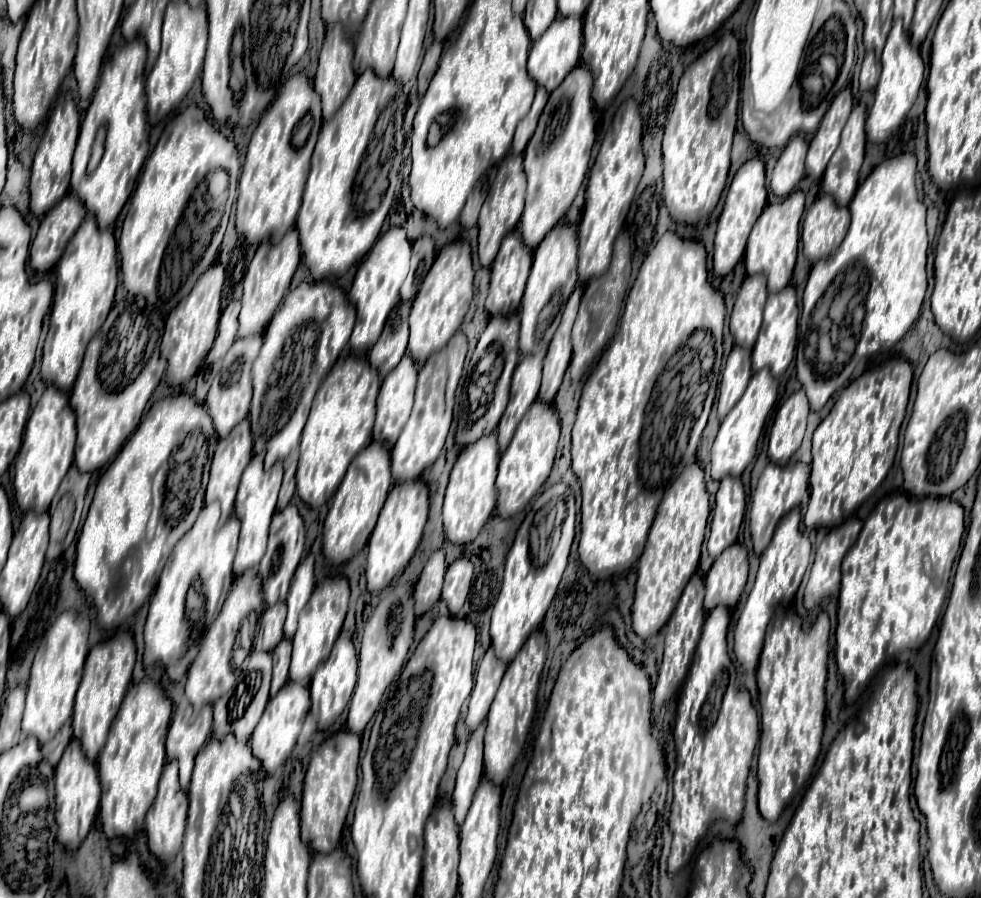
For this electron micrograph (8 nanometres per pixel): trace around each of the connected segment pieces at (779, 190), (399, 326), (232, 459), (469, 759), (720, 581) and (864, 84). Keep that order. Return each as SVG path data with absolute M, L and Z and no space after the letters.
M796 136L788 142L770 180L776 196L786 198L796 188L796 184L802 180L806 152L808 152L808 142L804 138Z
M410 302L400 304L394 308L392 316L386 320L386 326L378 338L378 342L372 346L368 358L370 364L378 370L380 378L386 378L394 366L402 360L406 346L408 346L408 314L410 314Z
M242 420L228 438L218 442L218 448L212 458L210 468L210 482L206 490L206 502L220 502L222 518L220 526L228 520L234 510L236 490L242 478L244 468L252 458L252 434L250 422Z
M480 724L474 734L468 740L468 748L466 748L466 756L464 762L458 770L456 776L456 788L454 788L454 818L456 824L462 826L466 812L470 808L470 802L476 794L478 782L484 776L484 768L482 768L482 758L484 758L484 728L486 724Z
M734 544L716 558L706 576L704 610L710 612L714 610L714 606L734 608L744 592L746 578L748 578L746 548Z
M868 52L864 58L864 64L862 64L862 72L860 72L860 90L862 92L874 90L874 86L878 84L880 72L882 72L880 62L876 60L876 56L872 52Z

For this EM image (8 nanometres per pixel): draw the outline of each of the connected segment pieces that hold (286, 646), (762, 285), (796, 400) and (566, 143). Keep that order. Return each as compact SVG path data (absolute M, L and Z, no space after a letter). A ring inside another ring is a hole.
M282 640L274 652L274 676L272 676L272 692L270 696L278 694L278 690L288 682L288 668L290 668L290 654L292 654L292 644L290 640Z
M762 274L744 280L730 316L730 332L734 342L752 350L762 326L762 310L766 304L766 278Z
M804 390L794 392L776 412L774 424L770 430L770 444L768 444L768 460L778 466L786 466L792 454L800 448L806 420L810 408Z
M576 66L566 80L550 94L550 100L546 104L544 117L539 120L535 133L533 134L523 155L523 171L527 180L526 189L526 210L520 220L520 236L530 246L530 250L536 250L538 244L544 240L544 236L566 216L568 208L574 202L576 192L582 186L582 180L588 172L590 166L590 154L592 146L596 140L596 122L594 122L594 106L592 106L592 74L584 66ZM560 98L570 100L570 114L568 114L568 124L562 128L560 136L554 138L552 144L543 144L544 131L549 122L549 116Z

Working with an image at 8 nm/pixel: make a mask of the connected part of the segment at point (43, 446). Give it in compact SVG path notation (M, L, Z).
M48 386L26 424L24 442L16 458L14 488L16 502L22 510L34 510L38 514L48 512L50 502L72 464L74 442L76 442L76 416L70 408L68 394L60 392L54 386Z

